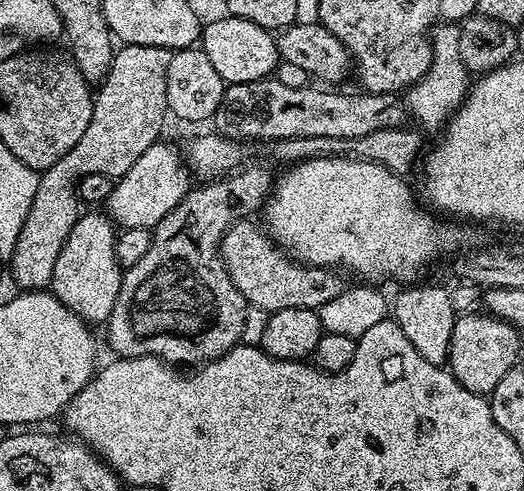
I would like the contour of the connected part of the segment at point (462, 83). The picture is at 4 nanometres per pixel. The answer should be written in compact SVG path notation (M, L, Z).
M442 25L437 28L437 31L432 39L434 61L430 65L430 72L421 81L411 85L404 95L409 114L413 118L414 115L418 118L417 126L426 133L429 133L428 131L438 133L445 128L458 106L465 101L466 93L472 86L471 76L458 52L458 27Z

